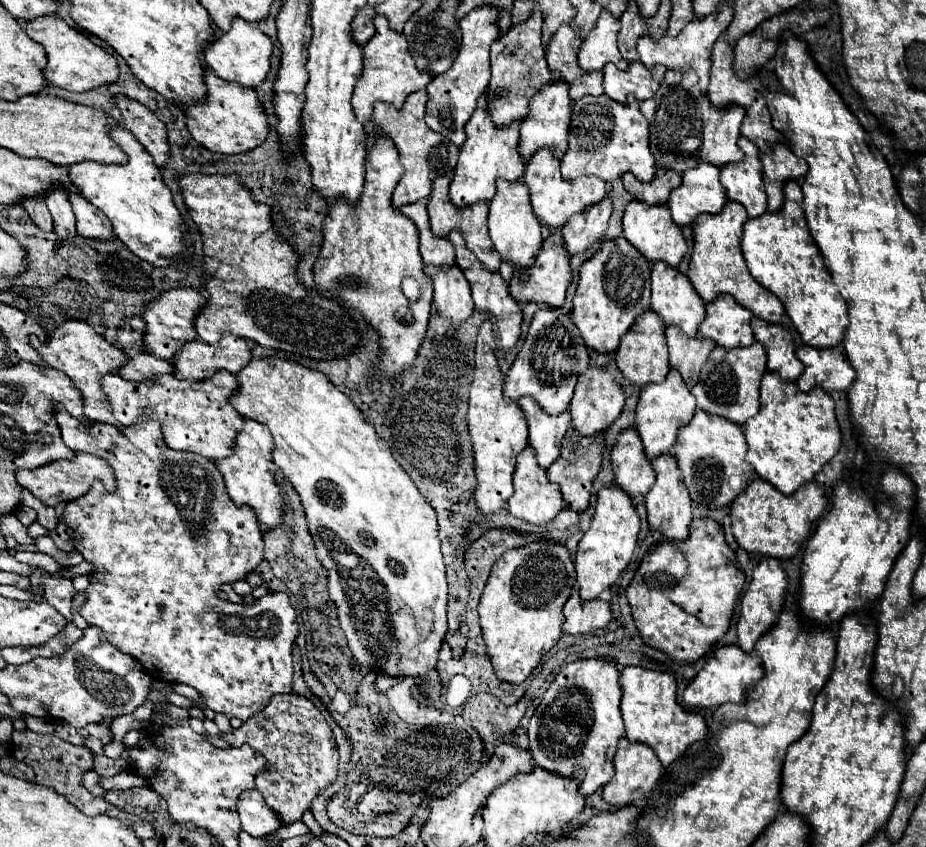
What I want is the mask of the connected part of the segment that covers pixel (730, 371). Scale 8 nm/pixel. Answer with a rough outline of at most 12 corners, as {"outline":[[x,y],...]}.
{"outline":[[715,347],[691,389],[737,425],[759,411],[767,355]]}

